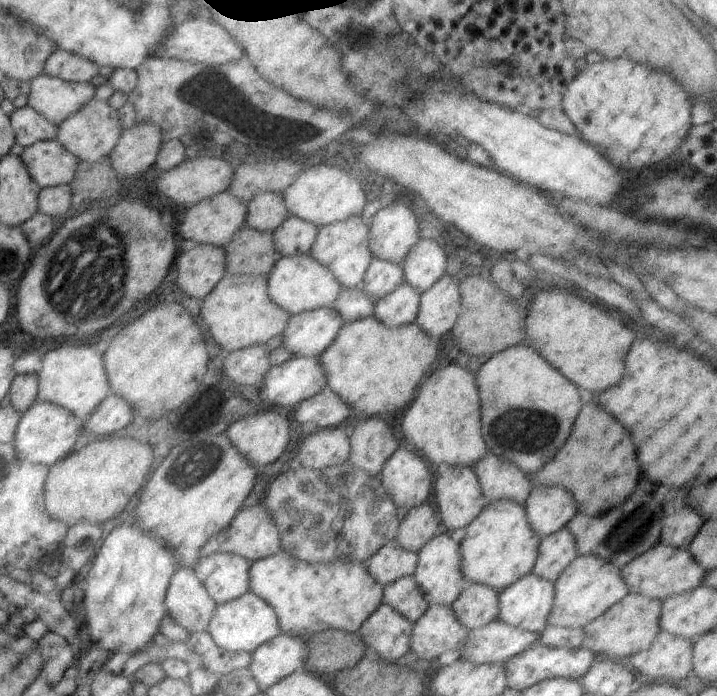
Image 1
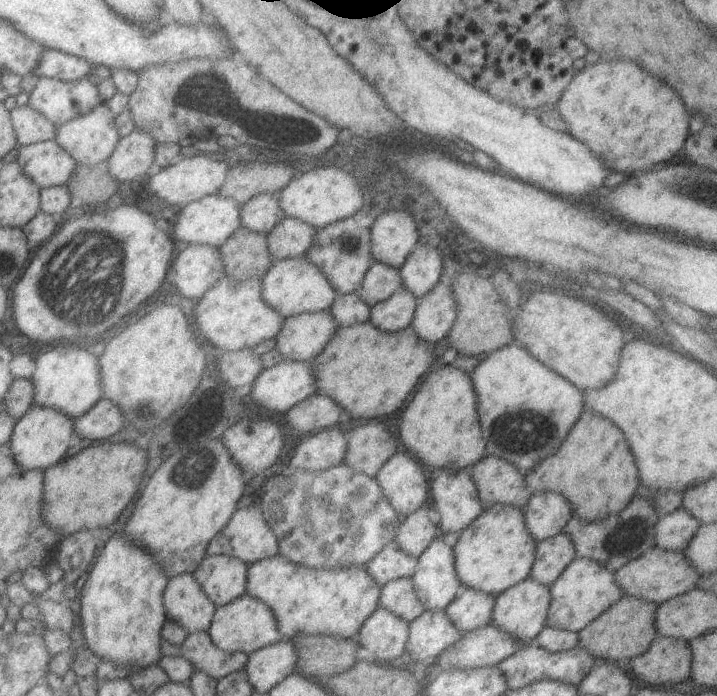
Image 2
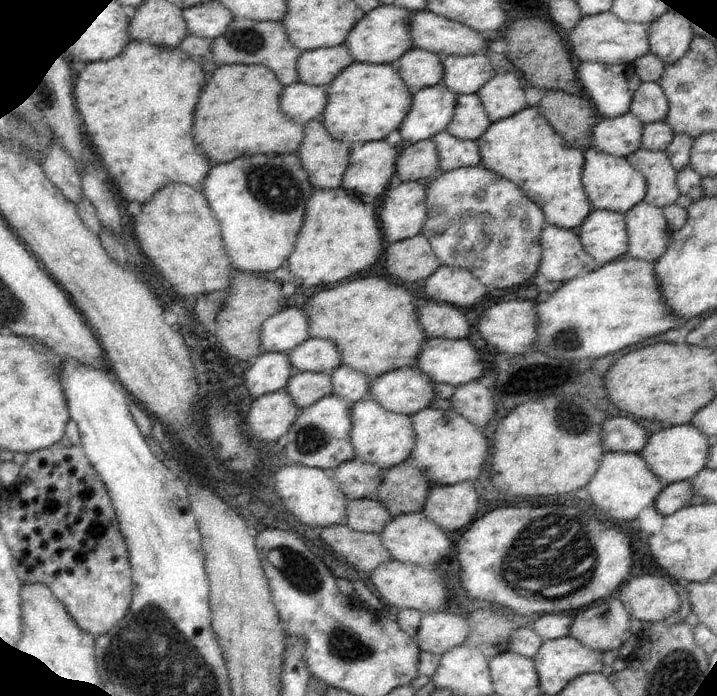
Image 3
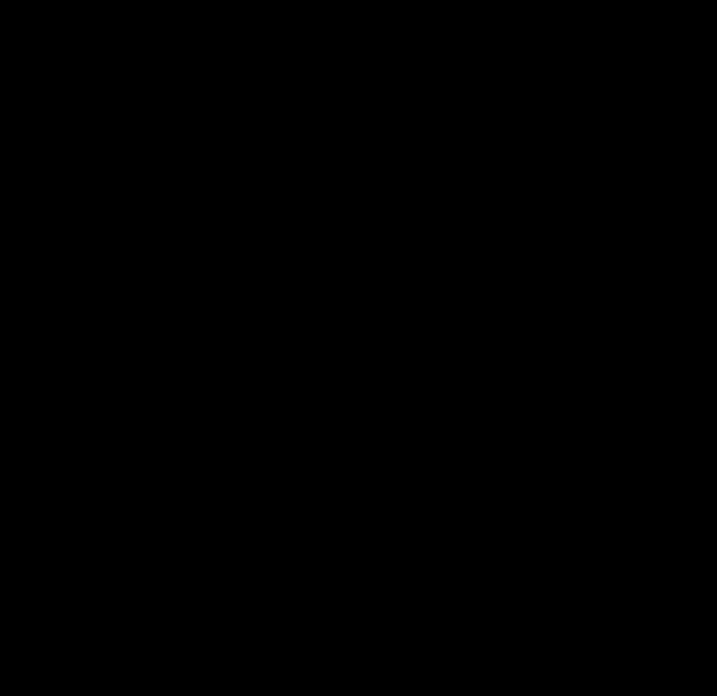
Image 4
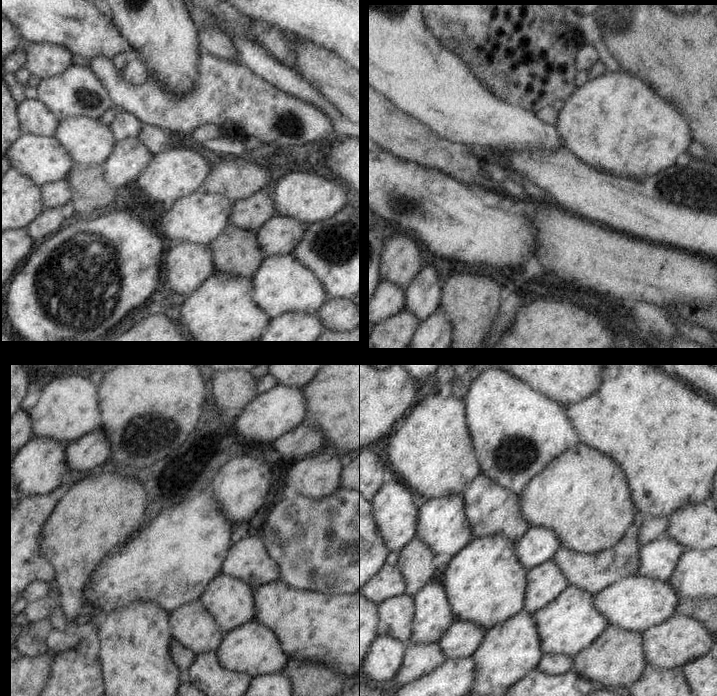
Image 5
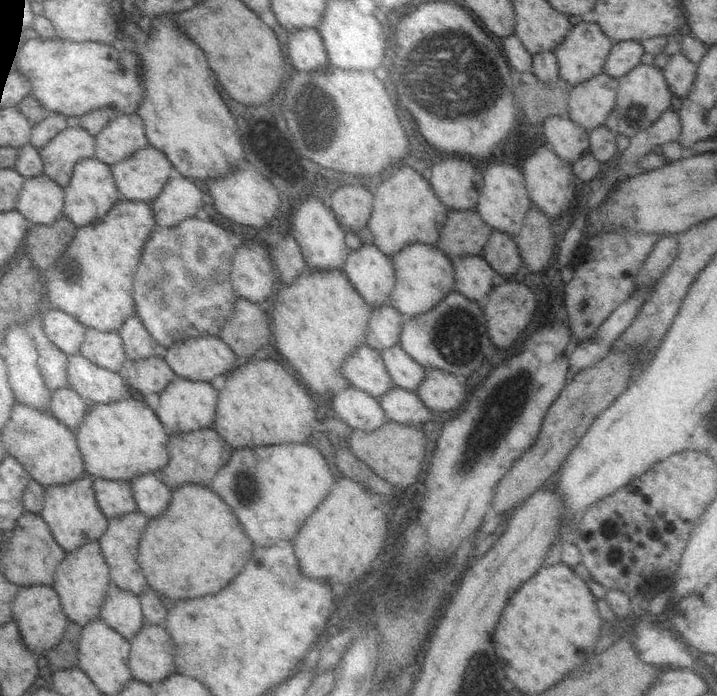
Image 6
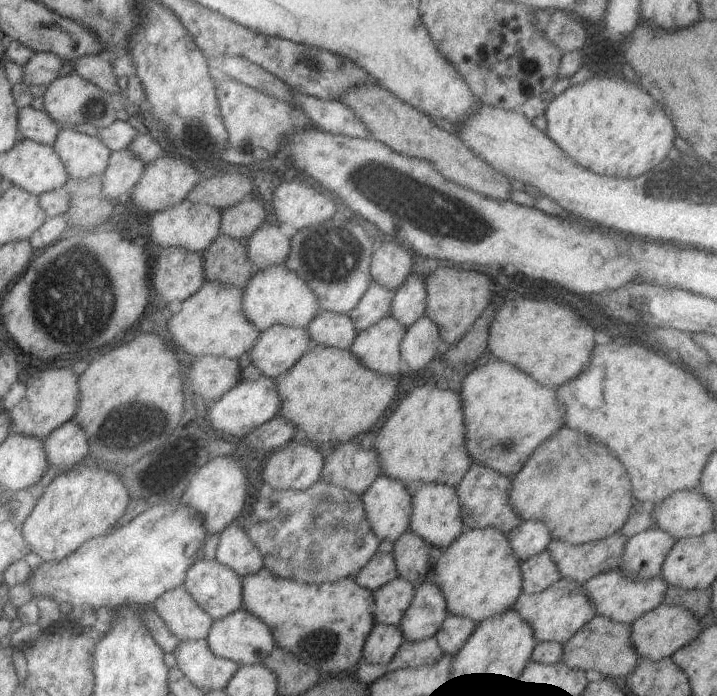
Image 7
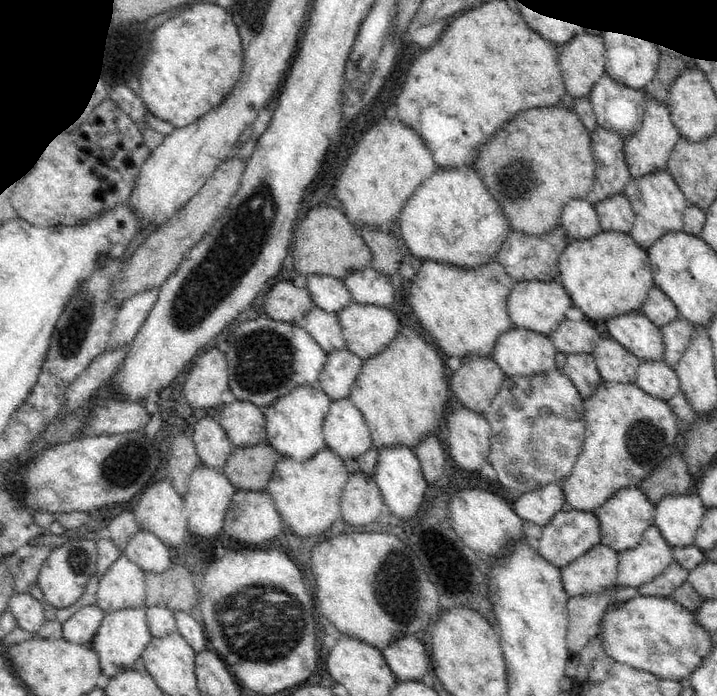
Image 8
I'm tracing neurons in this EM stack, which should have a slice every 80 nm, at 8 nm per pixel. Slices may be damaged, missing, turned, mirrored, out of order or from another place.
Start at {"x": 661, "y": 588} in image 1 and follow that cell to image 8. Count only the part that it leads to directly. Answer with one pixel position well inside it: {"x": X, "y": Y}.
{"x": 648, "y": 151}

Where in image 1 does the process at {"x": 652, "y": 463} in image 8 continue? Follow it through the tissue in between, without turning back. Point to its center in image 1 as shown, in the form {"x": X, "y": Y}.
{"x": 306, "y": 599}

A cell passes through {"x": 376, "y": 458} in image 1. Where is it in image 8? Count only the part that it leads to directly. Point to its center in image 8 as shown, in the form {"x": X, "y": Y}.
{"x": 476, "y": 383}

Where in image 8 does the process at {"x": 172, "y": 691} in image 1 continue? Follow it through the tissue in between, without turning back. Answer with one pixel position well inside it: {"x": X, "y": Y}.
{"x": 711, "y": 578}

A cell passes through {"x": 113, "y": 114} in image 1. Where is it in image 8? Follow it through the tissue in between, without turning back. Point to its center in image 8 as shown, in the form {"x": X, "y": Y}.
{"x": 124, "y": 586}

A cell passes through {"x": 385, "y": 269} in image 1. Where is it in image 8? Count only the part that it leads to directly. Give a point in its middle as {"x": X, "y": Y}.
{"x": 324, "y": 326}

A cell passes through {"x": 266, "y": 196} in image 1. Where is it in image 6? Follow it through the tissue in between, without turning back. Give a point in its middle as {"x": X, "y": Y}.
{"x": 501, "y": 253}

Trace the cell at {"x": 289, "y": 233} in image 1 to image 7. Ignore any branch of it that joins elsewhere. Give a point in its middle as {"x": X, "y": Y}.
{"x": 268, "y": 247}

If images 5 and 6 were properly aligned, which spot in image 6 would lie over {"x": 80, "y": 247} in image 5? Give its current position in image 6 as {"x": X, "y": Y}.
{"x": 490, "y": 83}

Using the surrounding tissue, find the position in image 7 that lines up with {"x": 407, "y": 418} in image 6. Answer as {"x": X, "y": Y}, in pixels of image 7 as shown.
{"x": 421, "y": 290}

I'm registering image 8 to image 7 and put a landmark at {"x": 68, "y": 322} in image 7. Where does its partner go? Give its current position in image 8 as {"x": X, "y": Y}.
{"x": 281, "y": 629}

